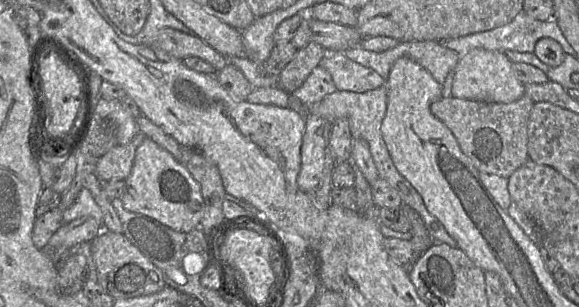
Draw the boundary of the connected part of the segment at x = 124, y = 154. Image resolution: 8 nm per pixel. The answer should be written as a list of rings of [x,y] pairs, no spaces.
[[[138,132],[125,145],[115,145],[98,160],[94,161],[94,173],[102,183],[110,180],[125,180],[133,167],[135,153],[146,136]]]

